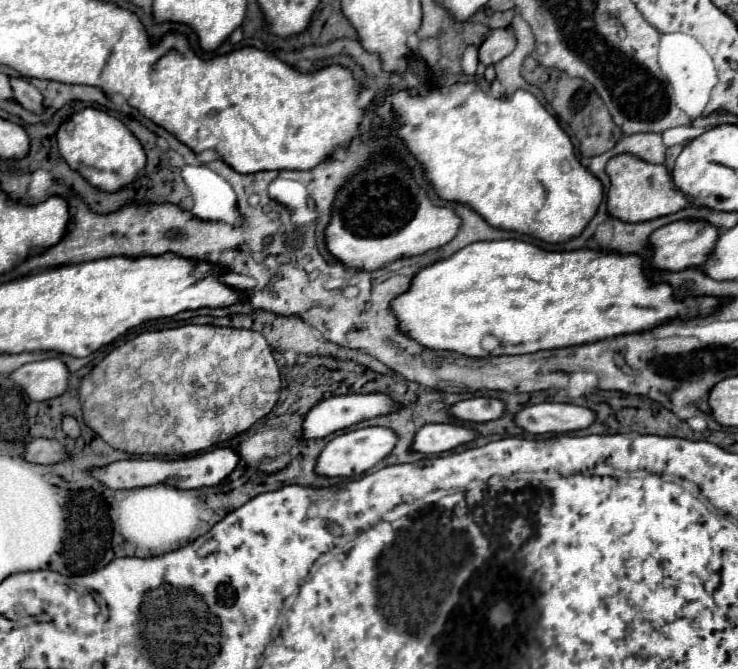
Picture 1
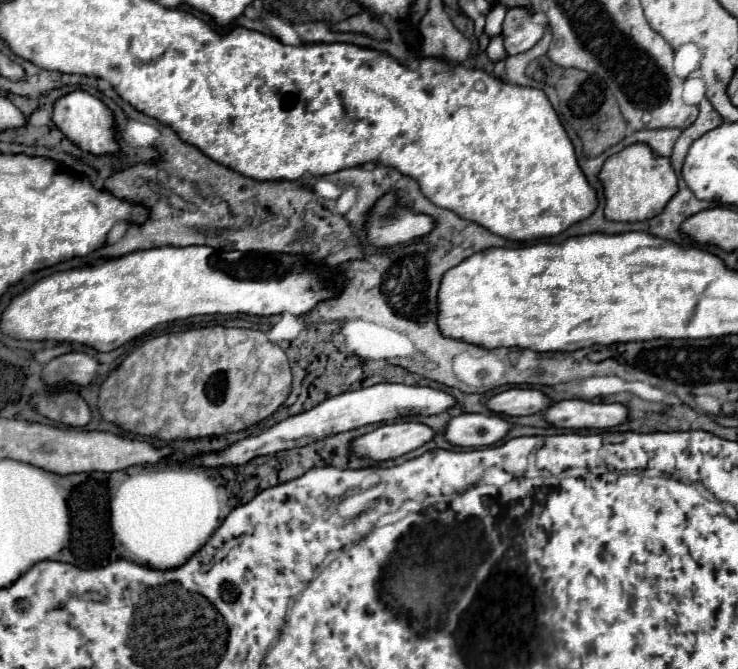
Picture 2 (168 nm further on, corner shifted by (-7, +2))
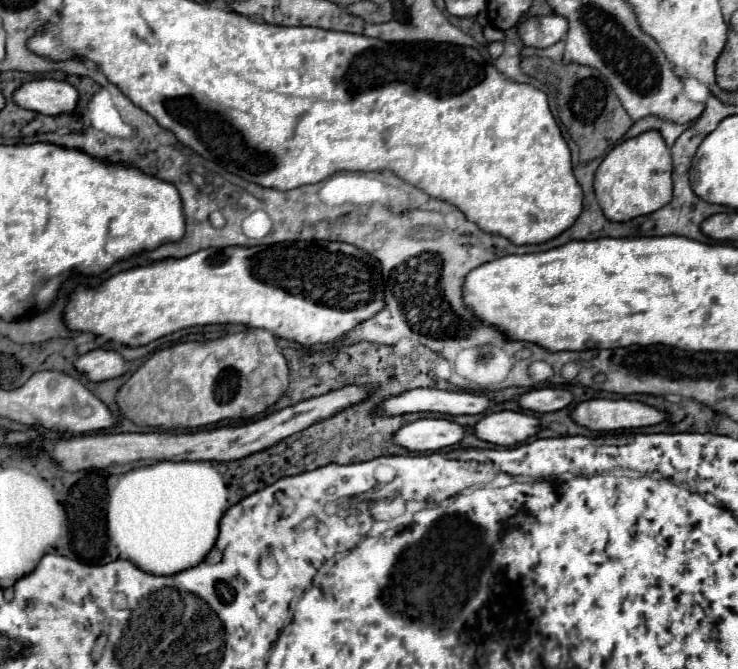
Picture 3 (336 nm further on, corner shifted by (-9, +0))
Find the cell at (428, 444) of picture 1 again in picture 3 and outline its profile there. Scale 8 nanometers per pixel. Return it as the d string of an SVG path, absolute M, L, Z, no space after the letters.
M501 410L495 414L483 416L475 426L473 432L477 438L497 444L497 446L513 446L517 442L525 442L529 436L537 434L541 428L539 420L525 412L511 412Z

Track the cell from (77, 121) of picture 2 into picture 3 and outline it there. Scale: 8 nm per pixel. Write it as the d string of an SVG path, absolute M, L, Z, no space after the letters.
M33 80L15 90L13 100L27 110L35 110L47 116L79 116L75 108L79 104L79 92L69 82L57 80Z

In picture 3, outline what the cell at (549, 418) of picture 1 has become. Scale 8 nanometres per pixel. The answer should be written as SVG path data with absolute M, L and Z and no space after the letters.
M595 398L577 404L571 410L571 420L589 430L621 430L659 424L665 414L635 400Z

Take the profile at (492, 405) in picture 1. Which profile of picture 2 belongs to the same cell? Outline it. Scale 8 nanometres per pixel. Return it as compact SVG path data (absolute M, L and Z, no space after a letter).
M511 388L501 394L495 394L487 400L487 406L493 412L507 414L507 416L525 416L525 414L537 414L551 406L551 400L541 392L533 388Z

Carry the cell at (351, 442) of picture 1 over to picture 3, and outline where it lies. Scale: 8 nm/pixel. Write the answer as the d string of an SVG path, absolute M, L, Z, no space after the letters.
M421 418L393 434L393 442L409 452L435 452L457 444L461 438L463 428L445 418Z

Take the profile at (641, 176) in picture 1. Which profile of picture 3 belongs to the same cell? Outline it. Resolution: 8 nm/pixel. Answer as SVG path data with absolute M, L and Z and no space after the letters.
M645 132L617 144L595 172L595 196L611 222L627 222L651 214L673 198L671 150L659 132Z

